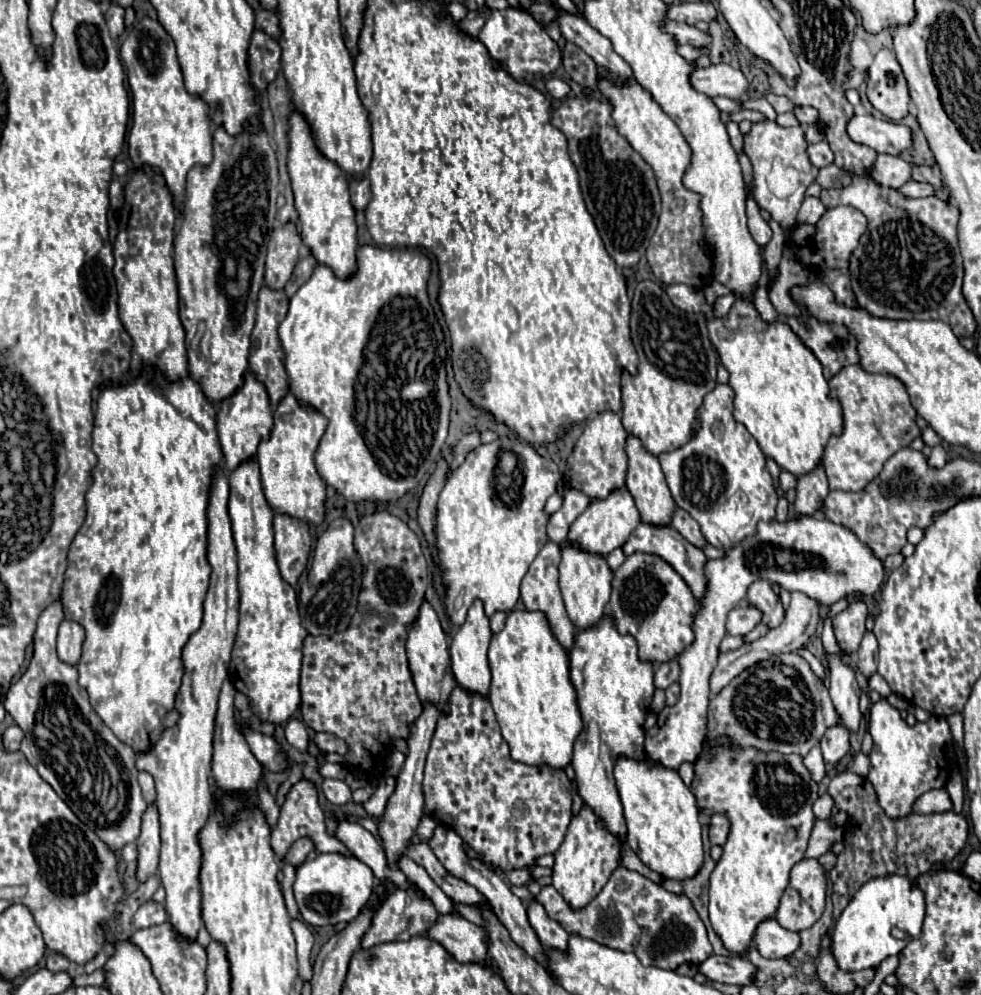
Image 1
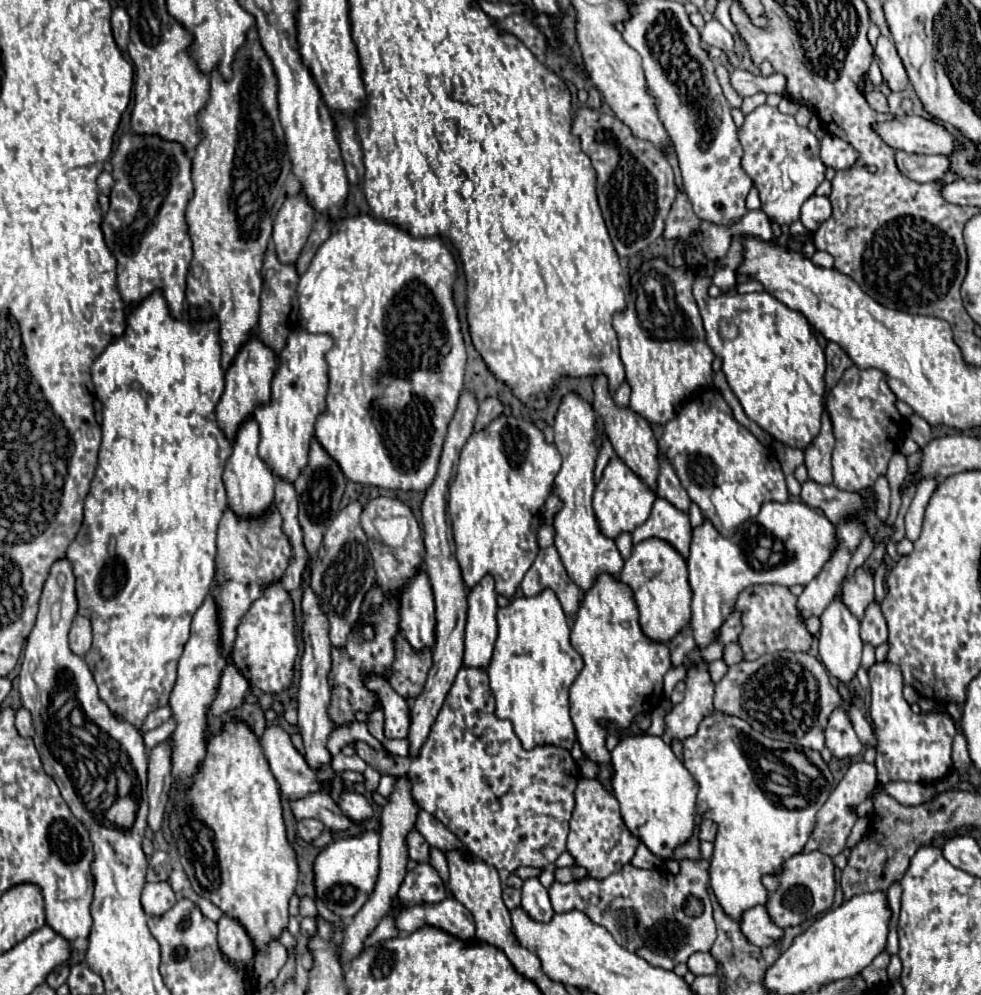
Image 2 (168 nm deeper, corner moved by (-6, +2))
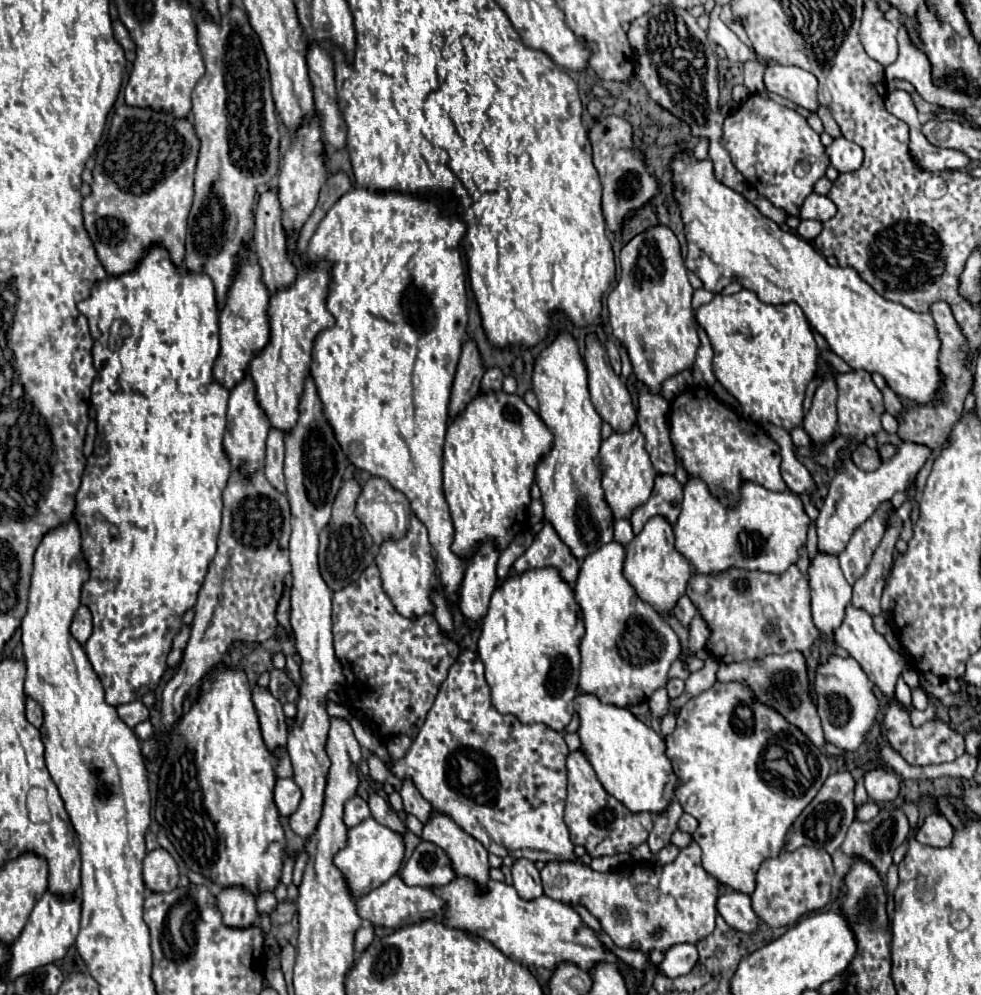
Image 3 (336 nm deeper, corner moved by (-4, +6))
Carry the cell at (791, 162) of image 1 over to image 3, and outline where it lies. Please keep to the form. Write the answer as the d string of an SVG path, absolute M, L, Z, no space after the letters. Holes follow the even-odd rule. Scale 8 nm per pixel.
M751 95L725 119L723 145L743 177L749 183L757 183L757 193L791 217L799 217L805 197L813 193L815 181L821 179L829 167L825 147L805 117L759 95Z

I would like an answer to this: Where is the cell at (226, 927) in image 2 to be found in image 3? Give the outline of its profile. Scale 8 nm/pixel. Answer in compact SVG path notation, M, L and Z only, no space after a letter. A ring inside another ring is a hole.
M221 889L217 893L217 907L223 915L223 925L233 929L247 929L257 923L255 897L245 889Z

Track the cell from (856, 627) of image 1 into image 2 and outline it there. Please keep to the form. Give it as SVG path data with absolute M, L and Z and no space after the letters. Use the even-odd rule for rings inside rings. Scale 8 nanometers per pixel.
M859 567L851 577L845 577L843 579L843 601L861 619L865 607L873 601L873 571L869 571L865 567Z

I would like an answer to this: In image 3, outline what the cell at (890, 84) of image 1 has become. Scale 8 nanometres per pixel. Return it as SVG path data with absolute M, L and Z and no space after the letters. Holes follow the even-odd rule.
M867 3L863 11L863 23L859 31L861 43L869 57L873 57L883 67L895 63L897 59L897 25L883 19L883 13L875 3Z

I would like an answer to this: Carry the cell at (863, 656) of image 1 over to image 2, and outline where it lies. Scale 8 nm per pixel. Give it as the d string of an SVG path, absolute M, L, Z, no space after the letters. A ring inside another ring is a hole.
M877 601L869 603L865 609L865 615L861 617L861 639L871 643L873 647L887 641L887 625L881 611L881 605Z

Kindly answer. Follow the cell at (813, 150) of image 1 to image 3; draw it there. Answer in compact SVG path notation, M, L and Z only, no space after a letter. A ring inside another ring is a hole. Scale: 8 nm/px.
M837 137L827 147L827 157L829 157L831 165L839 173L847 173L847 171L855 171L855 169L861 167L861 163L863 163L863 149L857 143L847 141L845 137Z

